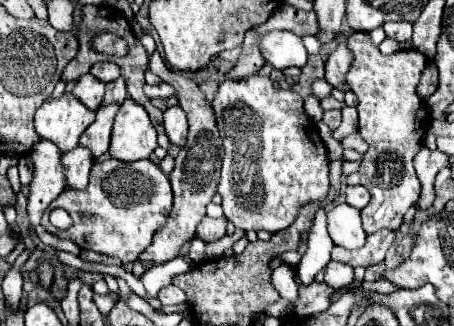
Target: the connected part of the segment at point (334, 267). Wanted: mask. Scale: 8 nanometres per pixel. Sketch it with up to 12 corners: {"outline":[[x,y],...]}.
{"outline":[[343,262],[325,266],[325,282],[341,290],[353,282],[353,268]]}

